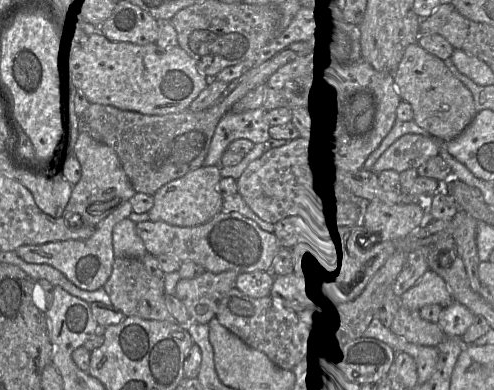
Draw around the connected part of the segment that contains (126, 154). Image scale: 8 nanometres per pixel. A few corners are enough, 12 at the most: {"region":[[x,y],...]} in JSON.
{"region":[[294,43],[202,111],[91,104],[83,130],[111,147],[136,193],[203,165],[219,120],[302,54]]}

